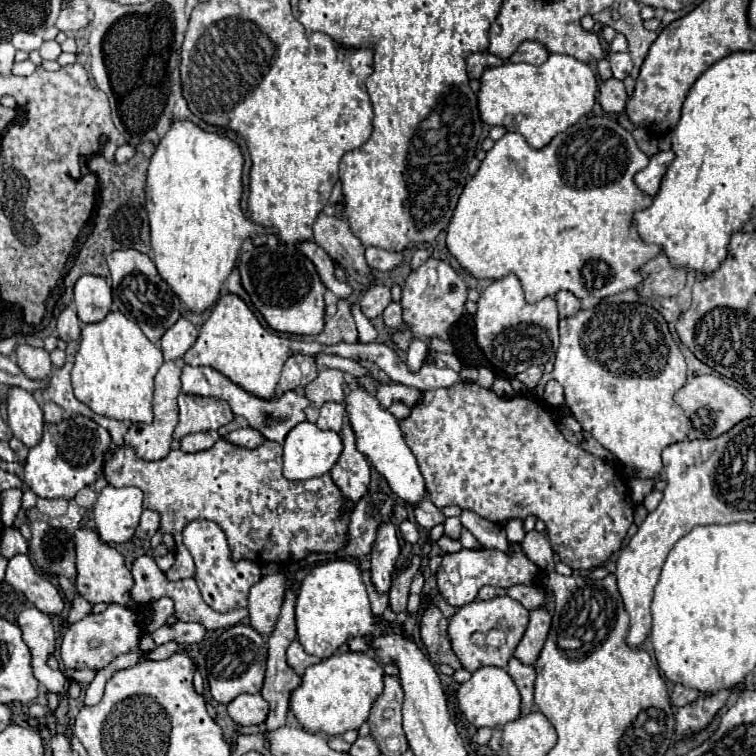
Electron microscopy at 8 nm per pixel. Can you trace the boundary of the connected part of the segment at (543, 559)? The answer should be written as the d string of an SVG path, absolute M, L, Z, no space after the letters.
M535 530L529 532L529 534L525 534L525 538L521 542L521 550L543 572L553 572L553 568L555 568L553 550L551 550L549 538L545 534L539 534Z

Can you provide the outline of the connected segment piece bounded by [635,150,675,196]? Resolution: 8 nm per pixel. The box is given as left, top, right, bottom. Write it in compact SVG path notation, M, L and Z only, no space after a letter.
M669 150L669 152L659 152L655 156L651 156L651 162L645 170L641 170L639 174L635 174L635 184L647 192L649 196L655 196L659 192L659 186L661 186L661 180L669 168L669 164L673 162L675 158L675 152Z

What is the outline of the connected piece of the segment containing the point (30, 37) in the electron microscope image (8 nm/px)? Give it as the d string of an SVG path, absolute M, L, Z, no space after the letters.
M15 32L13 38L11 38L11 42L13 42L13 46L17 50L31 52L31 50L39 50L39 46L41 46L43 40L37 34L33 34L33 32Z

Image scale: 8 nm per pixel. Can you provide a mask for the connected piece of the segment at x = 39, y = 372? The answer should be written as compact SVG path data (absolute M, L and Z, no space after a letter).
M27 344L17 346L17 364L25 372L25 376L33 380L43 380L53 370L49 354L43 348L33 348Z

